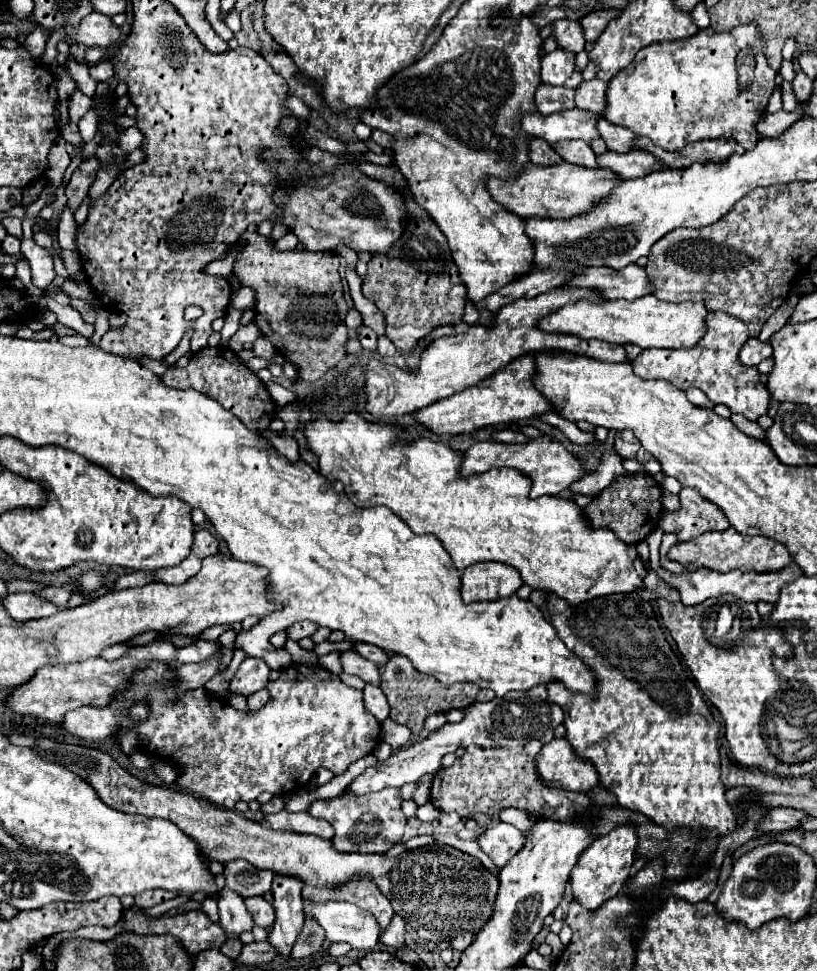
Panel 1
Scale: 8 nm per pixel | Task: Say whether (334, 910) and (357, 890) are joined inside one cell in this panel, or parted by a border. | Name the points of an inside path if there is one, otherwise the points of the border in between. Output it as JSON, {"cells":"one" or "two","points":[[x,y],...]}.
{"cells":"two","points":[[302,899],[310,899],[311,901],[348,901],[355,904],[357,907],[370,911],[373,914],[373,917],[378,921],[381,935]]}

